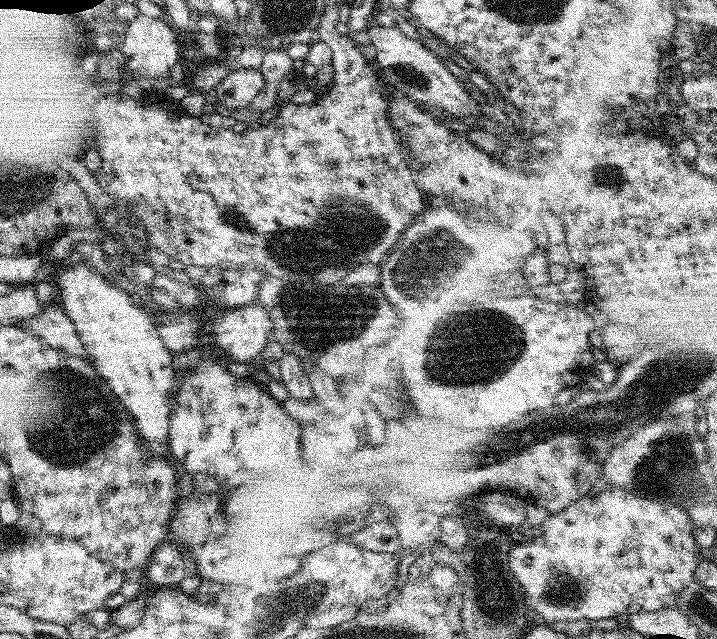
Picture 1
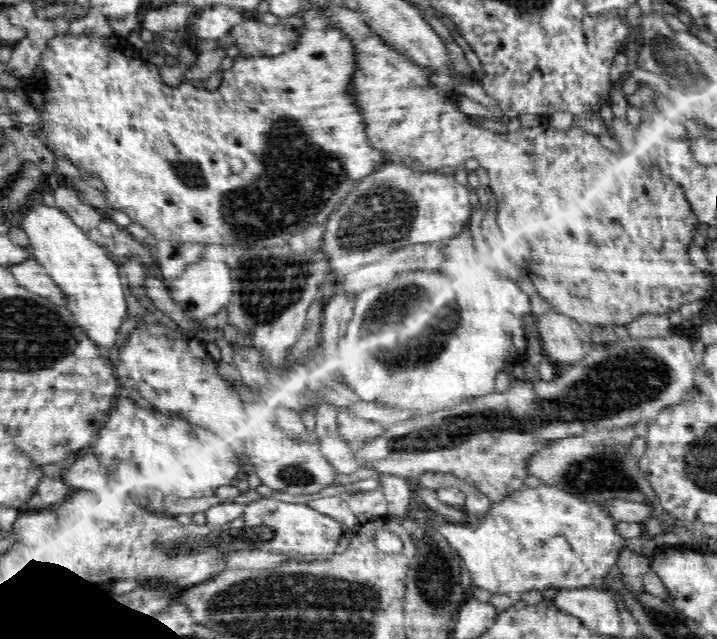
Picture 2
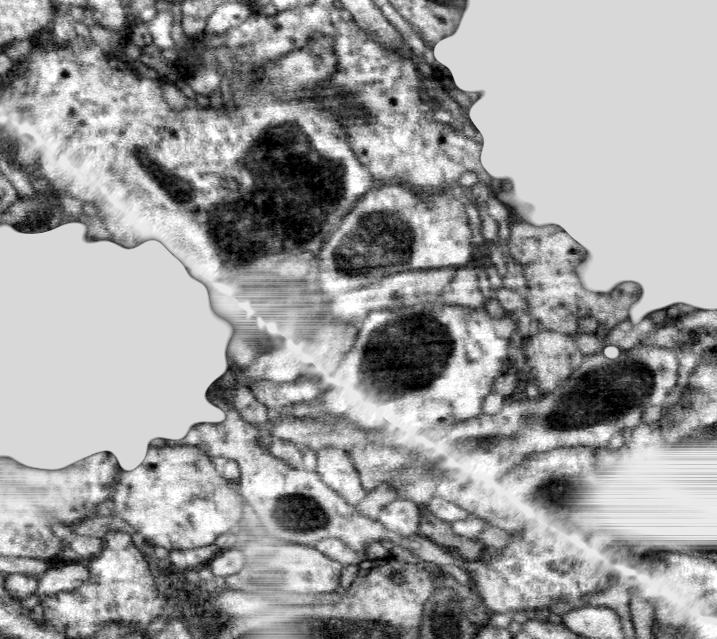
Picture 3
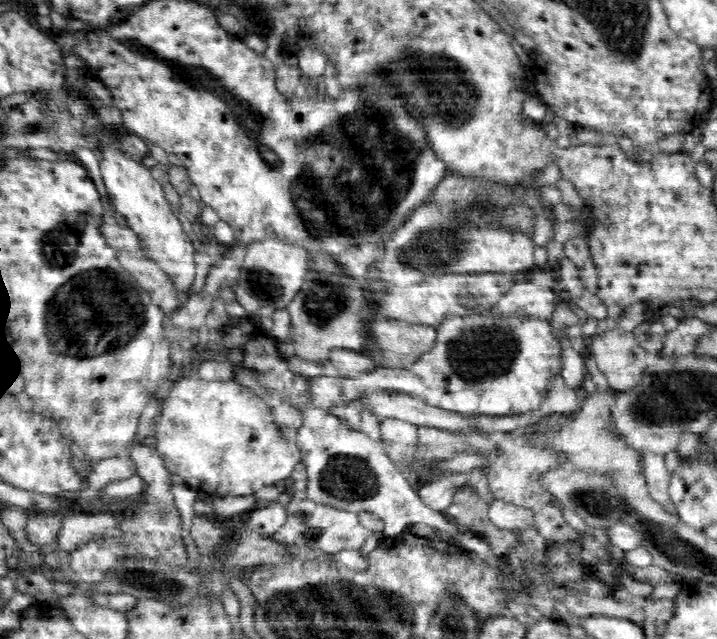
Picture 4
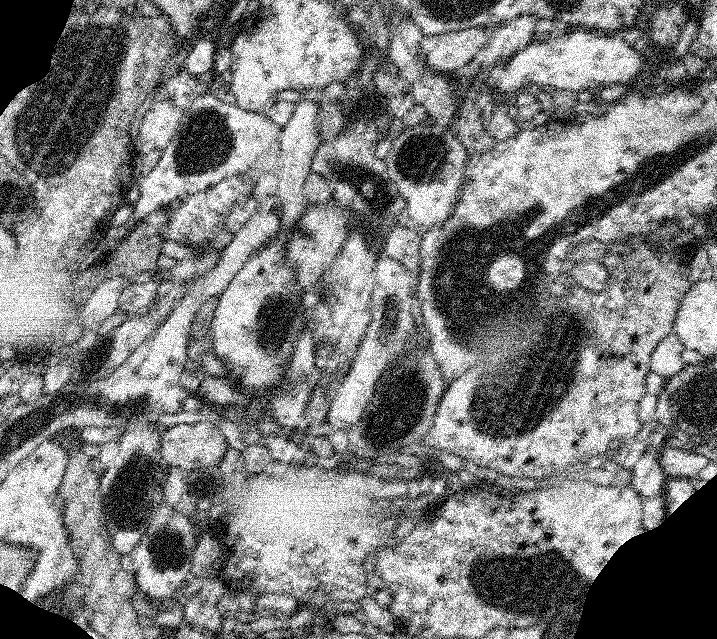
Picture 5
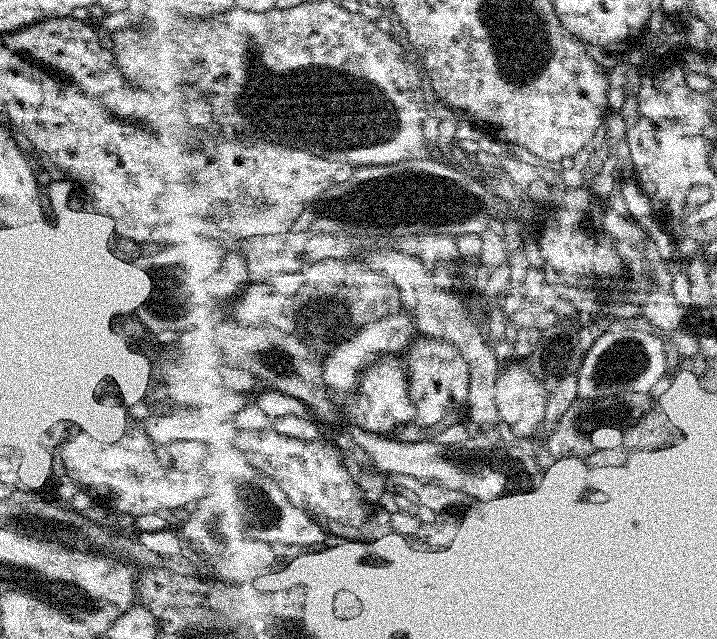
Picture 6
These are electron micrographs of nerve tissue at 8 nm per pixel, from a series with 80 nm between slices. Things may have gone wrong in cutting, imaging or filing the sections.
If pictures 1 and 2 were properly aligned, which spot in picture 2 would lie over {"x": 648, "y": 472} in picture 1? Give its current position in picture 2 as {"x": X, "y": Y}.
{"x": 586, "y": 466}

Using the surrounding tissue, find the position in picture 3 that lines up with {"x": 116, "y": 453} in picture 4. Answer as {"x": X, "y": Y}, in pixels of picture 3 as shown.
{"x": 83, "y": 518}

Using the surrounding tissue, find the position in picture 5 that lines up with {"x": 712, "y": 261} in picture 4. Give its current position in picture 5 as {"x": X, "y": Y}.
{"x": 251, "y": 584}

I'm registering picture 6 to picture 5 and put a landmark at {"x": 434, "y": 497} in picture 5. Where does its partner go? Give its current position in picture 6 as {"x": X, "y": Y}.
{"x": 477, "y": 131}

